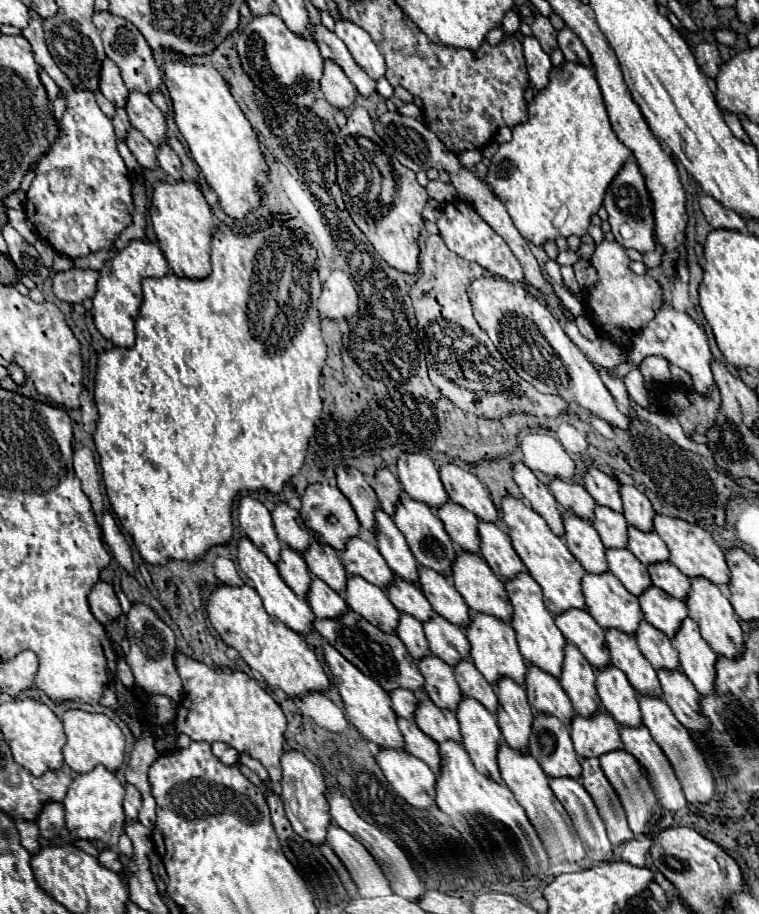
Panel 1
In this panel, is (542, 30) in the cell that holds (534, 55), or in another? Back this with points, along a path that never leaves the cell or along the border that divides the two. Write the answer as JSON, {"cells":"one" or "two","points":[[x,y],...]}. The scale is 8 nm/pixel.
{"cells":"two","points":[[533,35],[539,41],[541,48],[543,48],[543,50],[550,55]]}

